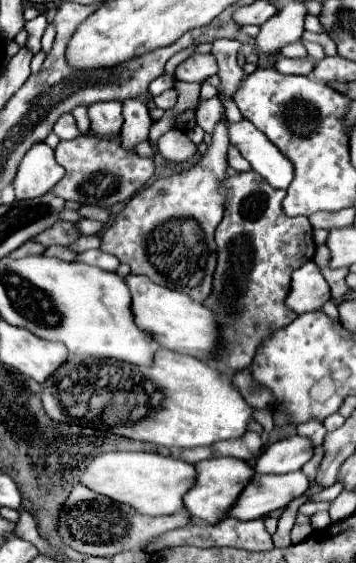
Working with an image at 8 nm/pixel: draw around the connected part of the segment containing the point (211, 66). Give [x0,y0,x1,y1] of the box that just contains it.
[175,53,217,83]

